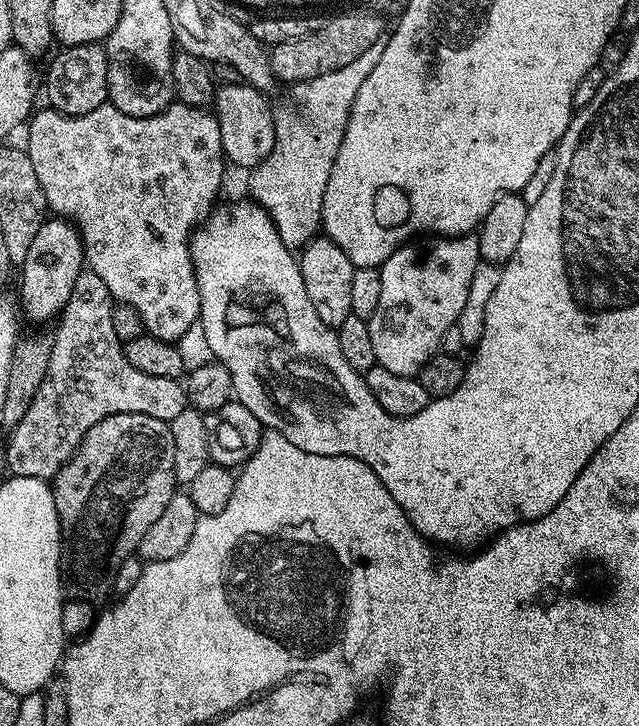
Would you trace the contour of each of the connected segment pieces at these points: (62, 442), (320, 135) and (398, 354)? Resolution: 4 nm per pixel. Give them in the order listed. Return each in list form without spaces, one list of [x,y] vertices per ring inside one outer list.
[[[91,270],[78,274],[70,302],[66,302],[55,325],[46,378],[42,378],[42,386],[38,386],[38,394],[34,394],[34,402],[30,402],[30,410],[22,414],[22,422],[18,422],[18,426],[14,426],[6,436],[7,467],[12,476],[51,481],[56,471],[76,453],[86,430],[90,430],[90,426],[98,426],[102,418],[110,418],[114,414],[150,414],[150,418],[169,421],[182,414],[186,406],[186,388],[180,380],[142,374],[142,370],[134,370],[126,360],[123,343],[114,334],[113,305],[110,290],[106,290],[106,282],[102,282],[98,274]]]
[[[380,39],[366,50],[360,58],[338,70],[319,75],[310,81],[291,85],[292,104],[275,113],[276,137],[274,150],[257,168],[251,169],[248,184],[252,187],[251,199],[261,204],[270,214],[274,226],[278,230],[278,238],[293,250],[303,249],[309,240],[321,231],[322,198],[326,194],[326,182],[330,182],[330,170],[334,170],[334,158],[338,158],[338,146],[342,146],[342,138],[346,134],[346,126],[350,118],[350,110],[354,106],[354,98],[362,82],[366,82],[366,74],[374,70],[378,58],[382,58],[384,40]]]
[[[428,234],[396,248],[394,254],[386,258],[386,262],[379,267],[382,274],[382,295],[378,298],[378,310],[374,310],[372,317],[367,320],[370,342],[374,346],[379,367],[390,370],[390,374],[410,377],[415,377],[424,369],[429,358],[441,351],[440,343],[446,330],[456,327],[462,306],[466,306],[466,294],[470,294],[470,282],[474,282],[474,270],[480,263],[480,241],[472,234]]]

